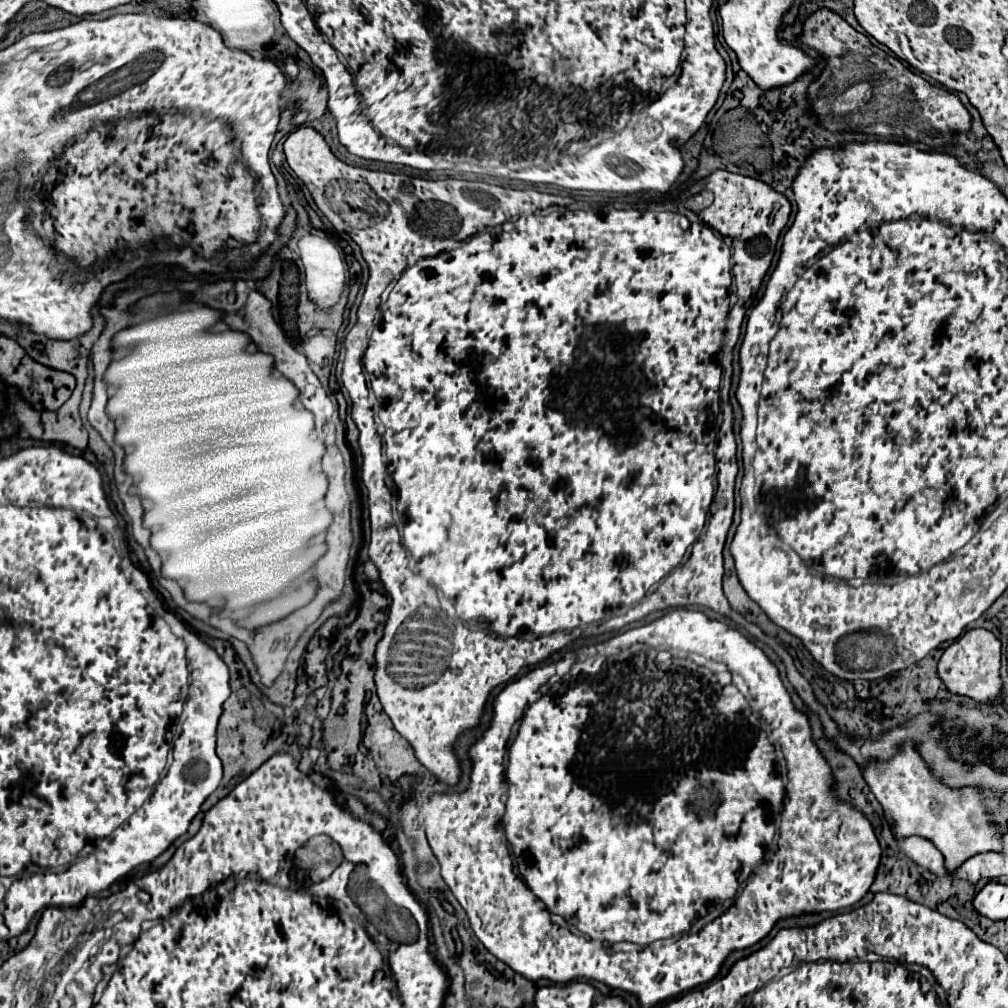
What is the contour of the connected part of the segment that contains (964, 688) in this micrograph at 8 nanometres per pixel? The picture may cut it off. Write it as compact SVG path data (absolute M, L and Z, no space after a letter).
M970 629L958 637L944 653L938 663L938 675L952 693L968 695L976 701L998 699L1000 693L1000 641L986 629Z

